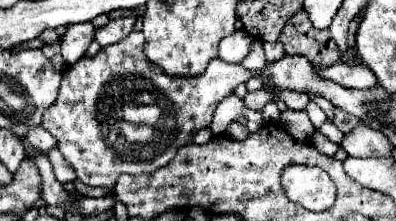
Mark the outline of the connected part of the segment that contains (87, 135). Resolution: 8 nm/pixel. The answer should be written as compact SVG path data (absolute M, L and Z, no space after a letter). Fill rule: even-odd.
M131 32L123 40L101 48L95 56L85 56L69 66L63 72L55 104L43 112L41 126L57 138L61 154L75 168L77 178L87 186L111 190L121 174L151 174L171 162L175 152L183 144L189 144L197 130L211 124L217 104L233 94L237 84L255 76L255 72L243 68L243 64L229 64L219 58L211 60L199 76L167 76L145 58L144 44L143 32ZM129 102L155 104L161 108L161 118L151 128L153 134L147 142L117 142L115 132L123 136L121 108Z

